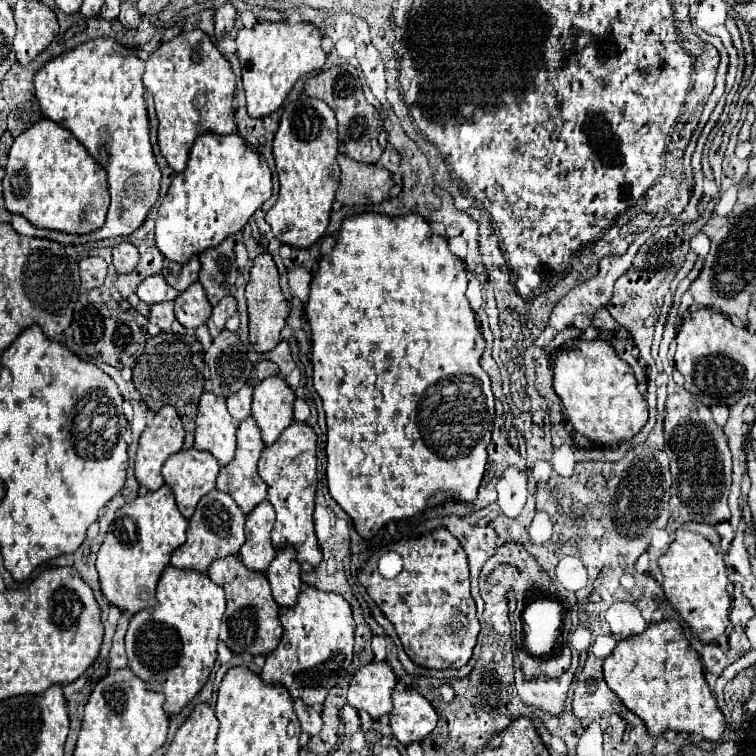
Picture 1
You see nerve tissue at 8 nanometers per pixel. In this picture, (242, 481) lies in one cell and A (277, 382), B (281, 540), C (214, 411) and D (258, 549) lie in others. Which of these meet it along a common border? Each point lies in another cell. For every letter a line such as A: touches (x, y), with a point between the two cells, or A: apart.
A: touches (259, 429)
B: touches (259, 474)
C: touches (235, 445)
D: touches (256, 505)

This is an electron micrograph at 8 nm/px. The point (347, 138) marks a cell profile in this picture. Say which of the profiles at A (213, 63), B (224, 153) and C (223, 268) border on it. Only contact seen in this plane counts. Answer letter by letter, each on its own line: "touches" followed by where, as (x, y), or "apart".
A: apart
B: apart
C: apart

